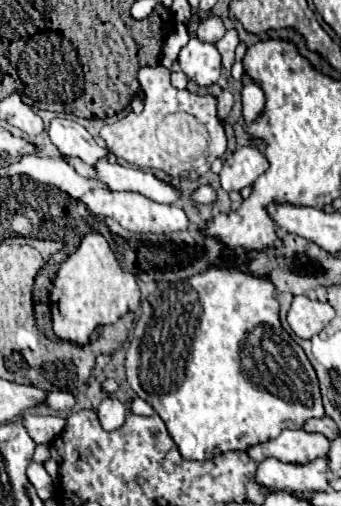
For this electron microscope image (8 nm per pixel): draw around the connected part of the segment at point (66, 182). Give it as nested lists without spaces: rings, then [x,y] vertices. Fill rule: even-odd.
[[[28,156],[28,168],[30,168],[30,160],[32,162],[32,176],[38,182],[44,184],[54,184],[60,190],[64,190],[66,194],[70,194],[72,198],[80,198],[84,192],[92,190],[92,188],[106,188],[110,190],[102,180],[92,180],[92,178],[84,178],[80,176],[74,168],[70,168],[66,162],[62,160],[52,160],[52,158],[38,158],[38,156]]]

